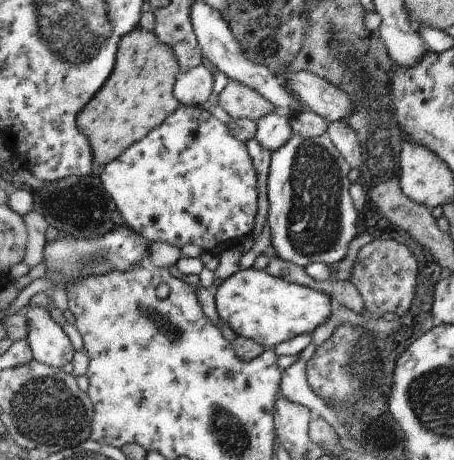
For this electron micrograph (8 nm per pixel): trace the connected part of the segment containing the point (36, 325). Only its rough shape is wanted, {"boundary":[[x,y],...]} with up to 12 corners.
{"boundary":[[28,303],[32,357],[62,368],[75,355],[72,338],[49,310]]}

